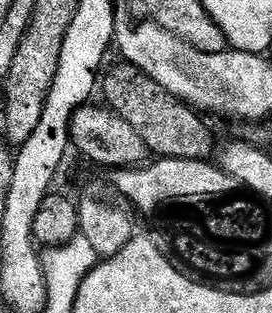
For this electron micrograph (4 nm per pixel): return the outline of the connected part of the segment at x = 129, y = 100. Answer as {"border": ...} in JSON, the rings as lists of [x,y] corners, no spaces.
{"border":[[[117,61],[117,64],[109,72],[107,71],[104,72],[99,83],[100,94],[105,94],[104,102],[110,111],[123,117],[123,121],[127,121],[127,125],[131,125],[131,129],[135,129],[135,133],[143,137],[143,145],[147,145],[149,152],[164,159],[180,157],[188,160],[203,160],[212,156],[211,153],[213,149],[216,150],[217,144],[215,145],[215,139],[208,125],[202,120],[204,118],[194,108],[177,99],[173,94],[167,93],[163,85],[159,85],[151,77],[147,77],[147,73],[143,73],[138,67],[132,67],[130,63]]]}

